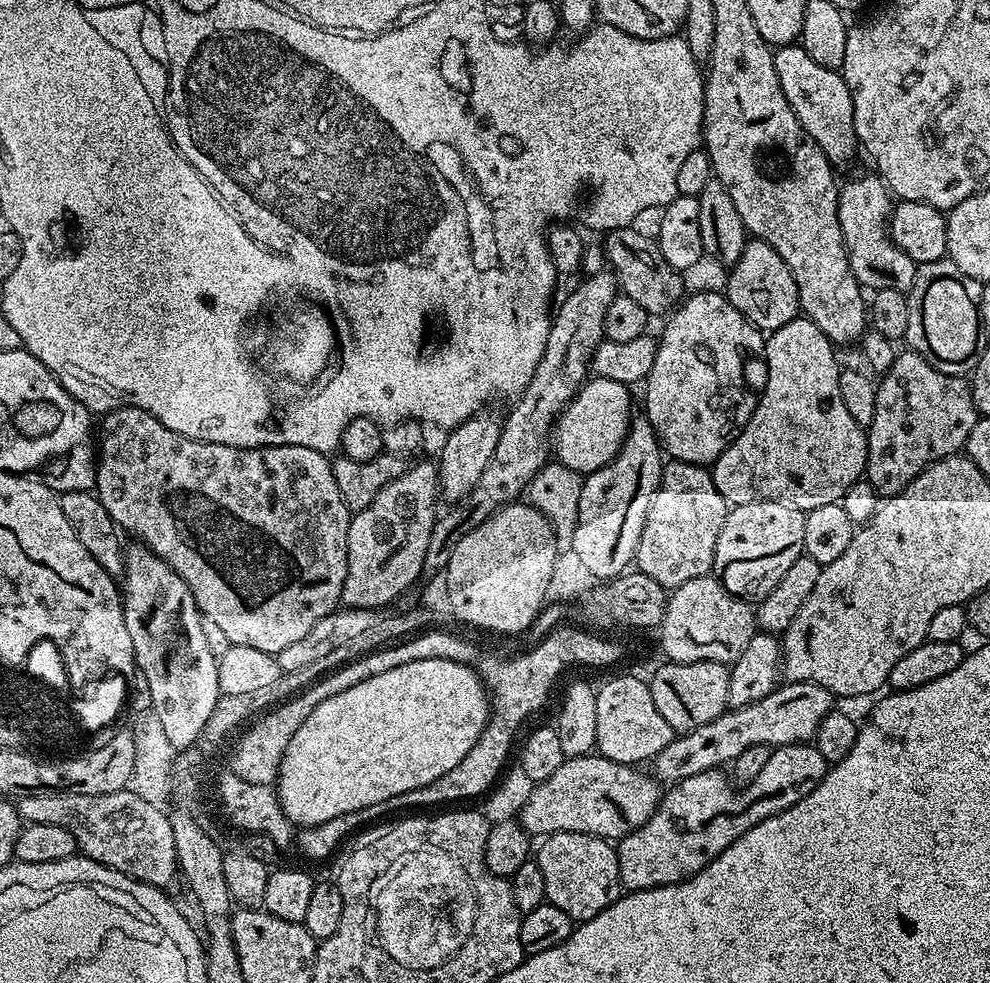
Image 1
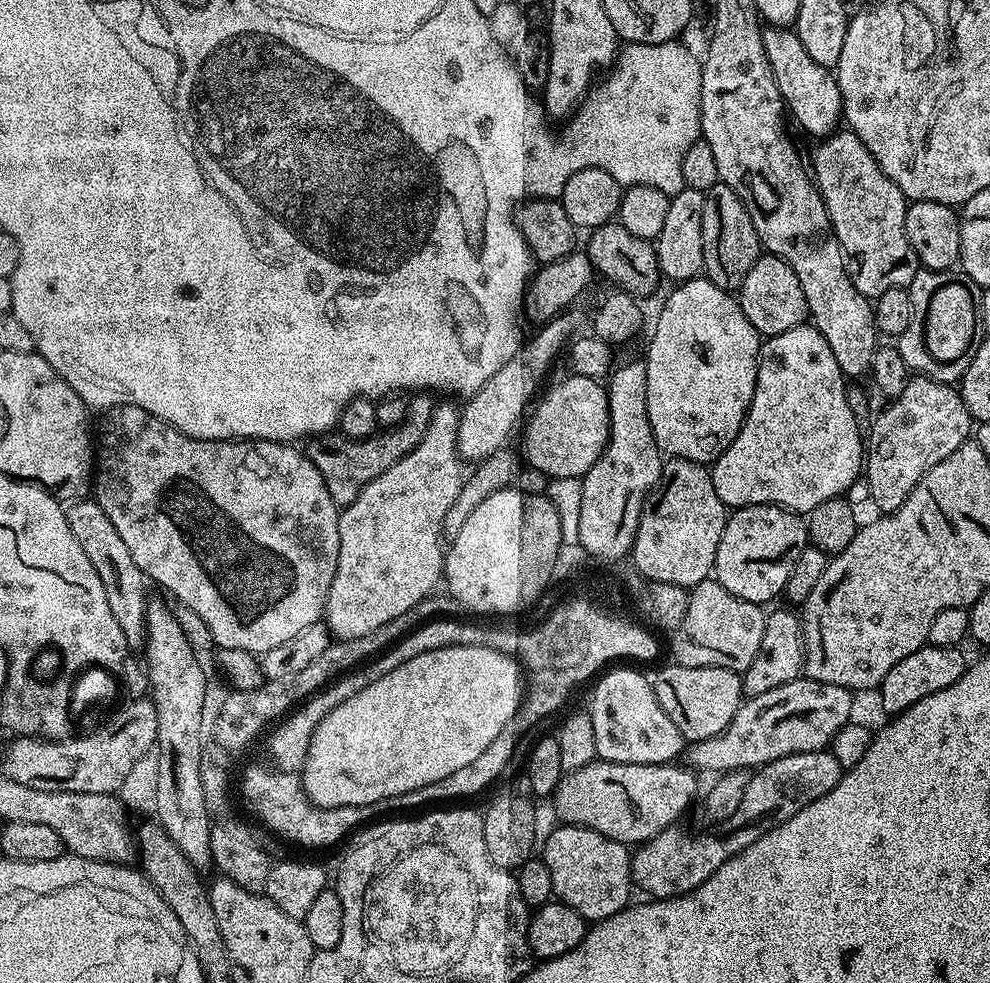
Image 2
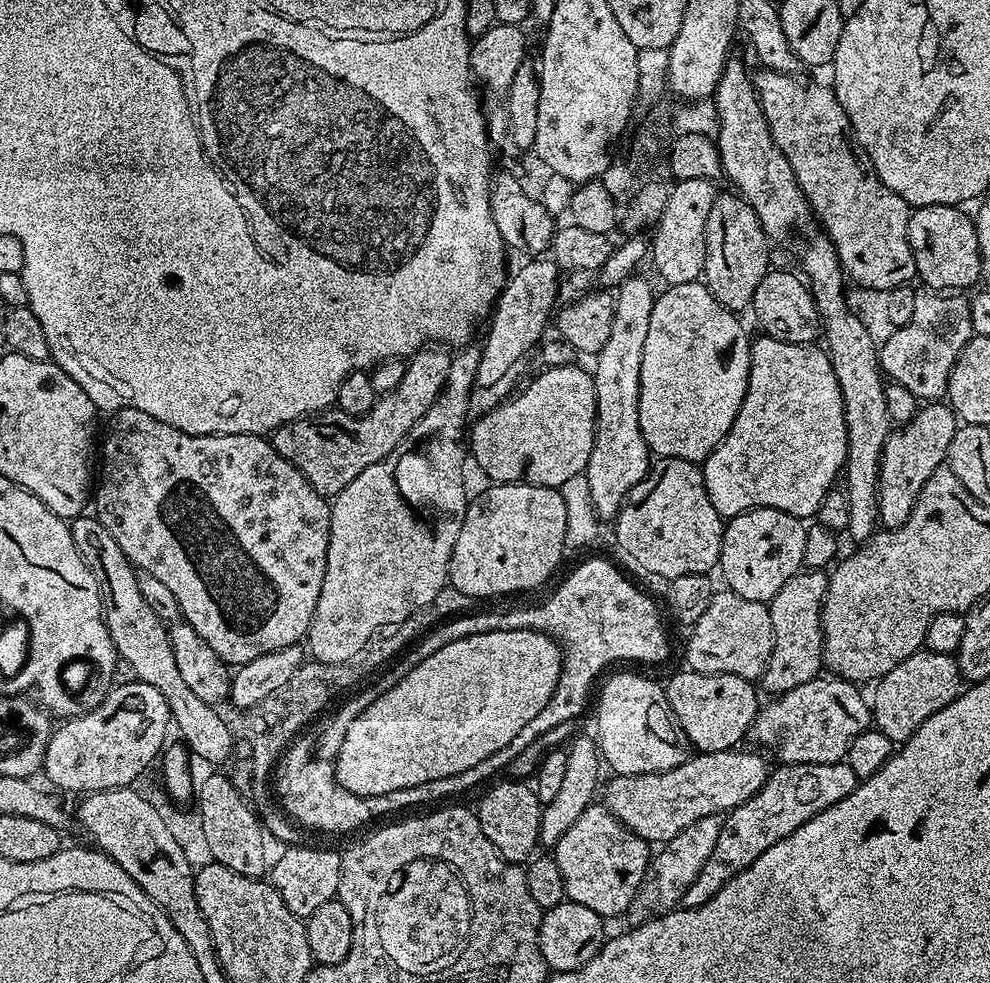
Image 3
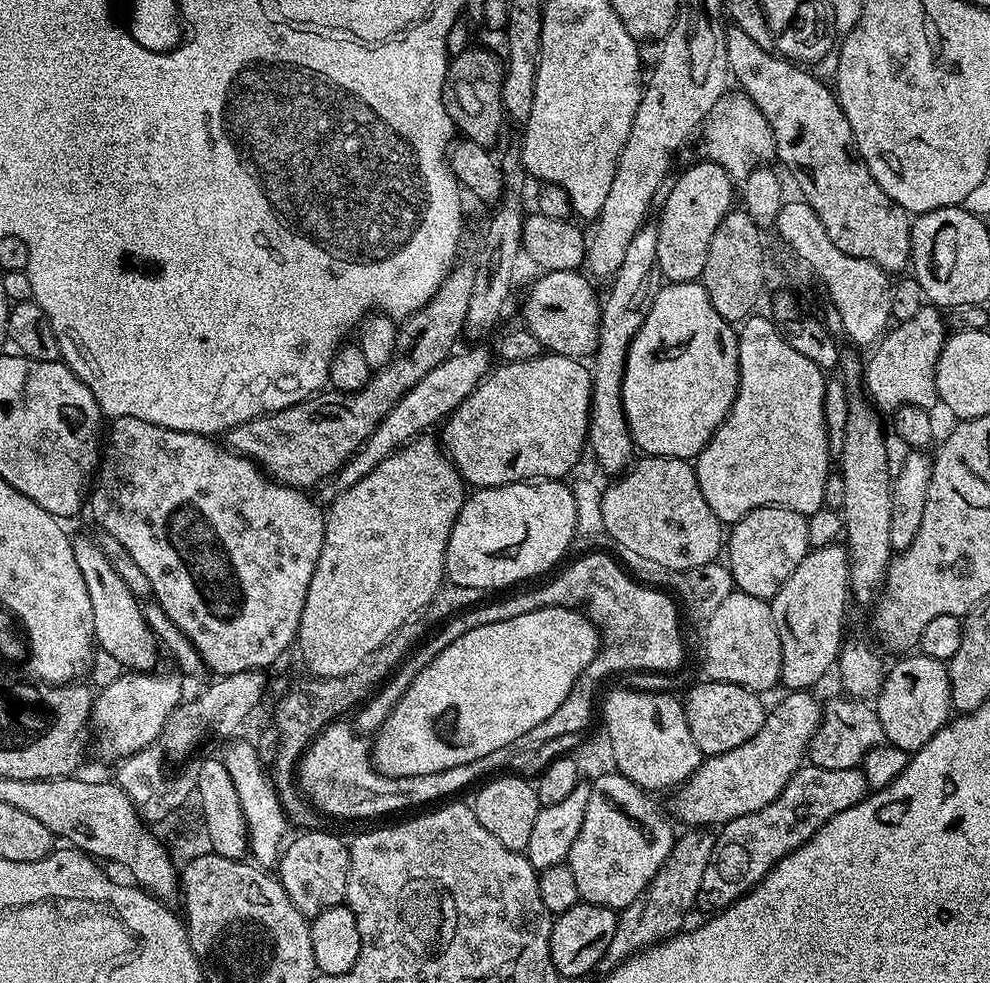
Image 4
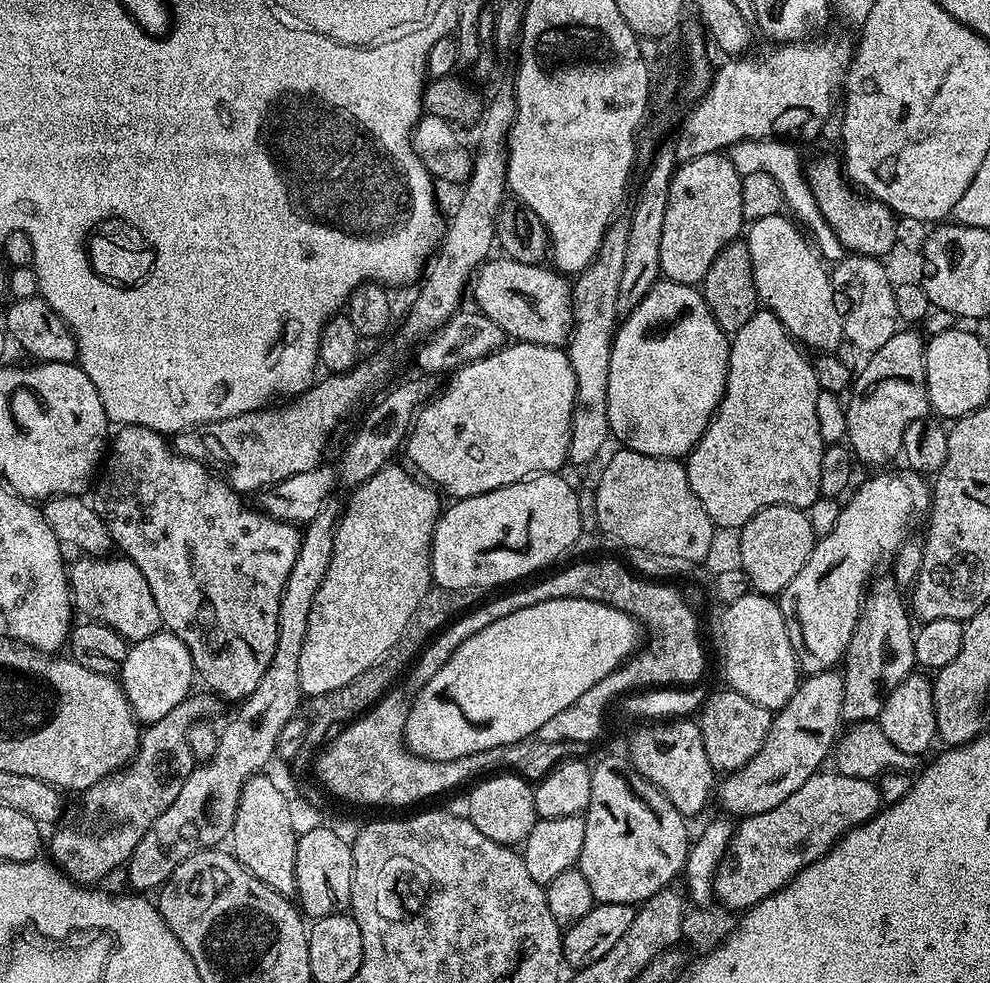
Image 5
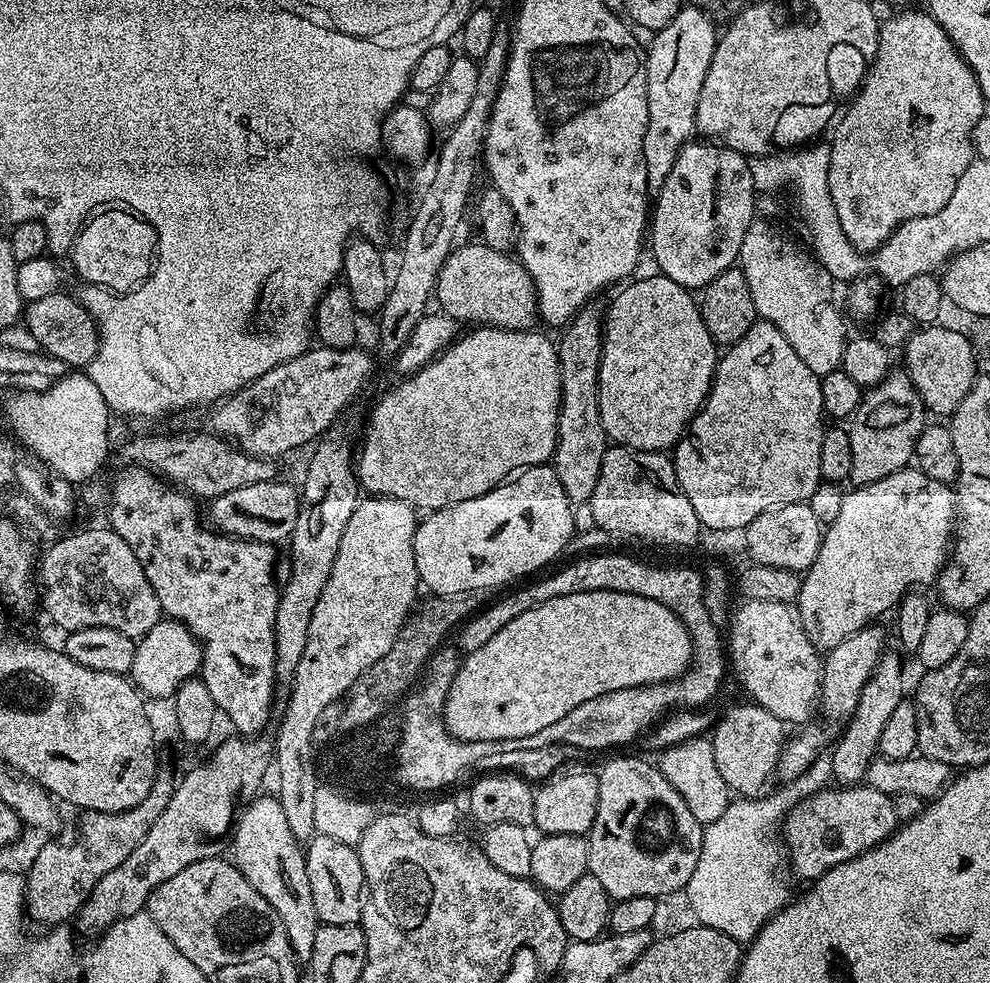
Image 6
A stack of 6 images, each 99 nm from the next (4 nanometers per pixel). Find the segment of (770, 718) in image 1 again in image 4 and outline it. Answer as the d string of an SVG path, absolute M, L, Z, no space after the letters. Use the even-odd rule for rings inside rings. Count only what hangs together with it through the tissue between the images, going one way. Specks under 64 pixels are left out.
M851 698L839 699L840 700L832 700L829 704L825 703L823 705L820 725L814 734L814 738L810 742L806 757L808 764L813 764L814 766L825 768L826 770L859 768L864 760L864 755L870 750L874 750L874 746L885 743L882 722L878 722L878 714L871 703L862 700L853 700Z

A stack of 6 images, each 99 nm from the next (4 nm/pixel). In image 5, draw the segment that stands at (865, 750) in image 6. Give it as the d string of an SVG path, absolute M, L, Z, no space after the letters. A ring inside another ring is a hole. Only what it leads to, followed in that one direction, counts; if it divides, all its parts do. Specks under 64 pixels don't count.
M877 575L867 585L860 617L844 651L842 721L849 725L861 724L863 720L879 721L882 706L886 706L886 698L890 698L894 686L913 675L916 667L914 620L909 605L892 575Z

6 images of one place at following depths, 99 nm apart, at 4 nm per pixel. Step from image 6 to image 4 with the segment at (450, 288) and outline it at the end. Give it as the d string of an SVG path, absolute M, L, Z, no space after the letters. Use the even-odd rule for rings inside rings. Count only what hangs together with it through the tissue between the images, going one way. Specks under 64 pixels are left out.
M579 271L547 272L527 285L524 296L523 327L538 338L541 349L558 356L591 357L600 333L601 297L592 289L593 281Z

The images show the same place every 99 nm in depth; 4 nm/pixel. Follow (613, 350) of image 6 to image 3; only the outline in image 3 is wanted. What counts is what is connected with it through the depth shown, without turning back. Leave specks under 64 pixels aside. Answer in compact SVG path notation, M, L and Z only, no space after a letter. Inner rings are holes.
M697 282L695 284L673 284L665 287L657 295L652 313L650 314L650 331L646 333L646 346L642 349L642 374L640 375L640 397L638 398L638 426L642 430L642 438L646 438L649 453L653 457L659 458L669 456L670 458L682 458L693 462L703 462L708 455L717 448L726 438L730 426L734 426L734 418L738 418L738 410L746 398L748 389L748 379L750 378L750 354L752 353L752 340L746 329L740 325L741 317L732 312L729 308L724 308L710 294L707 284Z

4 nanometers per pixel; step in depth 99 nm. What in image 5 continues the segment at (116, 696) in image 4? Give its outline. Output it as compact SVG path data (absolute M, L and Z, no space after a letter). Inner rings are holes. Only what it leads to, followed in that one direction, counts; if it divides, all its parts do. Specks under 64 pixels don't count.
M161 630L133 643L126 654L126 662L118 673L120 684L141 725L147 726L166 718L193 691L194 669L190 650L172 632Z

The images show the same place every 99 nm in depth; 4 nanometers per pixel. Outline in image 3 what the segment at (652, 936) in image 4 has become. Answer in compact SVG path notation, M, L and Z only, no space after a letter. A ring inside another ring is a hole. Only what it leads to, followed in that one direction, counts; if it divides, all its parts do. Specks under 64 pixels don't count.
M723 815L698 818L698 822L686 826L686 830L674 834L674 838L665 840L659 845L657 852L660 853L657 856L655 853L650 860L650 882L641 884L627 910L628 928L636 928L648 920L653 920L656 916L665 916L683 901L684 892L694 882L694 878L698 878L702 866L706 866L706 858L714 854L714 846L718 846L718 838L722 834L723 825Z

